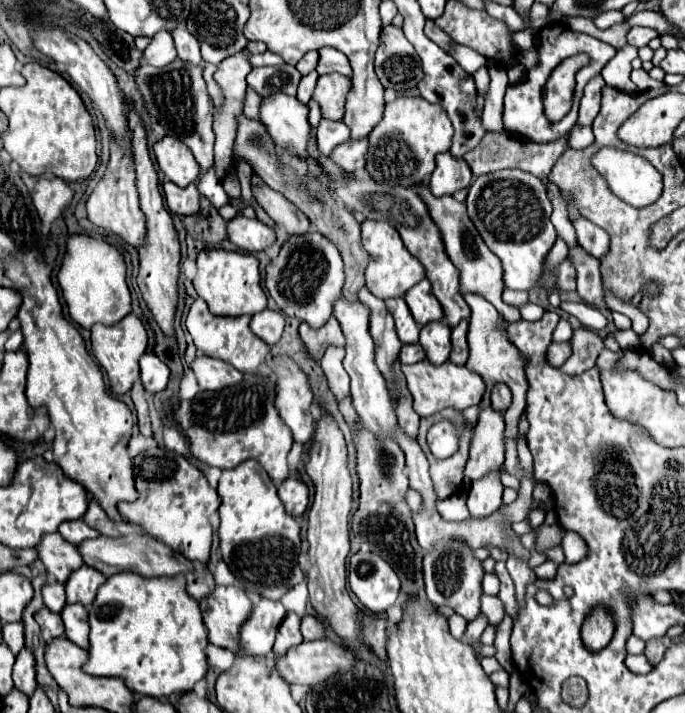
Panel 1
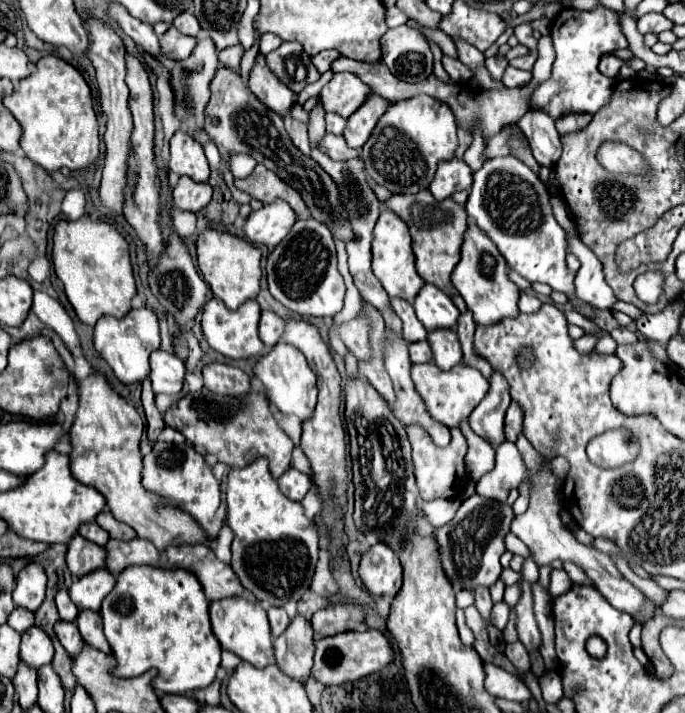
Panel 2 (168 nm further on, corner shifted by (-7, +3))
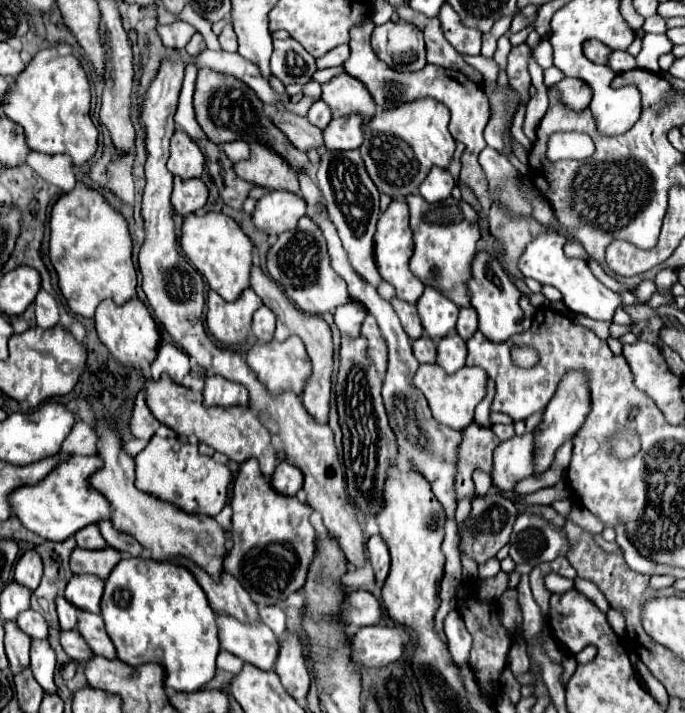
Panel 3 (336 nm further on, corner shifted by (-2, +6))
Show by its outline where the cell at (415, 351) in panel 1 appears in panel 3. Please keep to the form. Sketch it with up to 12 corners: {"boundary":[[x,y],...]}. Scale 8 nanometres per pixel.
{"boundary":[[429,336],[413,340],[413,354],[421,364],[433,364],[437,346]]}

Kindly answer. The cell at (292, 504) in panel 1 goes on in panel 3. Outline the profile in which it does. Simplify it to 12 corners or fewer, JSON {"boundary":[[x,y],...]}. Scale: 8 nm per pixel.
{"boundary":[[279,462],[271,484],[285,496],[303,488],[303,472]]}

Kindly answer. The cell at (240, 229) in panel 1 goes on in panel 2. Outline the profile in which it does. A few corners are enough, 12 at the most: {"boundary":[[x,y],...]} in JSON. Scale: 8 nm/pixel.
{"boundary":[[286,201],[250,213],[250,243],[274,249],[296,223]]}

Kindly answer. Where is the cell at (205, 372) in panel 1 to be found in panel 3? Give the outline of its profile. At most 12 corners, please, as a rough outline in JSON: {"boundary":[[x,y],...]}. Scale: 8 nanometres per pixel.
{"boundary":[[205,376],[205,406],[247,406],[245,386]]}

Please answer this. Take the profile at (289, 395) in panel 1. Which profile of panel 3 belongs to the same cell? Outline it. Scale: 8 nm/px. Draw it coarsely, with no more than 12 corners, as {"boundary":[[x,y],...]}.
{"boundary":[[297,336],[255,344],[247,364],[273,394],[303,396],[311,360]]}

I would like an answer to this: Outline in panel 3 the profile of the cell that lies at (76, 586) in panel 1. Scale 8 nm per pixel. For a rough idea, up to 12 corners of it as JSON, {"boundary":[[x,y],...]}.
{"boundary":[[73,576],[65,598],[79,610],[99,614],[105,582]]}

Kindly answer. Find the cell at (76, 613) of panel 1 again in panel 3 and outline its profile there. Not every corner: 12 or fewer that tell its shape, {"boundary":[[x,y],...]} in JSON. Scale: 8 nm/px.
{"boundary":[[79,610],[77,630],[93,654],[115,658],[99,614]]}

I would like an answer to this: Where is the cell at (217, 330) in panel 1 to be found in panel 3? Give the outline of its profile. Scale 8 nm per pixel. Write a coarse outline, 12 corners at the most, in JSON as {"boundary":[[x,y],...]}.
{"boundary":[[247,288],[235,302],[207,296],[207,330],[225,348],[251,336],[261,298]]}

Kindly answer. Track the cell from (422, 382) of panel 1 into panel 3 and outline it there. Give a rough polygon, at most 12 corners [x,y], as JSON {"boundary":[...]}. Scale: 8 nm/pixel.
{"boundary":[[421,364],[415,386],[433,418],[459,432],[485,398],[487,374]]}

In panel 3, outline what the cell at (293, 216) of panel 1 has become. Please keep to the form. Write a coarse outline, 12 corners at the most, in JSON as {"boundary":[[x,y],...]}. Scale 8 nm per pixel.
{"boundary":[[251,144],[235,172],[253,186],[299,192],[281,156]]}

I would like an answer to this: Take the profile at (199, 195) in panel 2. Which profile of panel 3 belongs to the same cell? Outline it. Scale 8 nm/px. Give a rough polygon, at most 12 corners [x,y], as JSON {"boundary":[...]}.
{"boundary":[[175,178],[171,204],[181,216],[203,208],[207,186]]}

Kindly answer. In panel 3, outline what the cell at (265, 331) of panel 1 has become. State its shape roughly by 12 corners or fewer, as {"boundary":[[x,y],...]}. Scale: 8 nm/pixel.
{"boundary":[[261,306],[253,316],[253,336],[271,342],[275,316]]}

